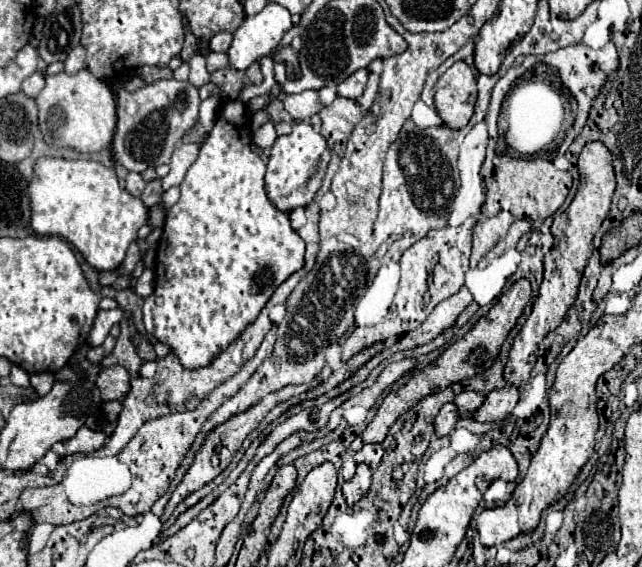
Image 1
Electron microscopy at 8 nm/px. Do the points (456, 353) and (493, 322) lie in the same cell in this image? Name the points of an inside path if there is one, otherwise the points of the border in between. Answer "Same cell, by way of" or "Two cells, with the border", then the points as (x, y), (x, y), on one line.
Same cell, by way of (476, 340)

